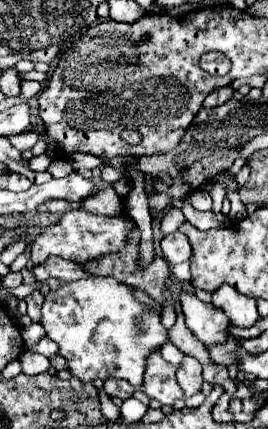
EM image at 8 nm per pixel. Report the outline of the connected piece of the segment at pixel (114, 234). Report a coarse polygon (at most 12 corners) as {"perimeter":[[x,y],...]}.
{"perimeter":[[71,210],[31,246],[87,262],[125,246],[133,224],[121,216]]}

